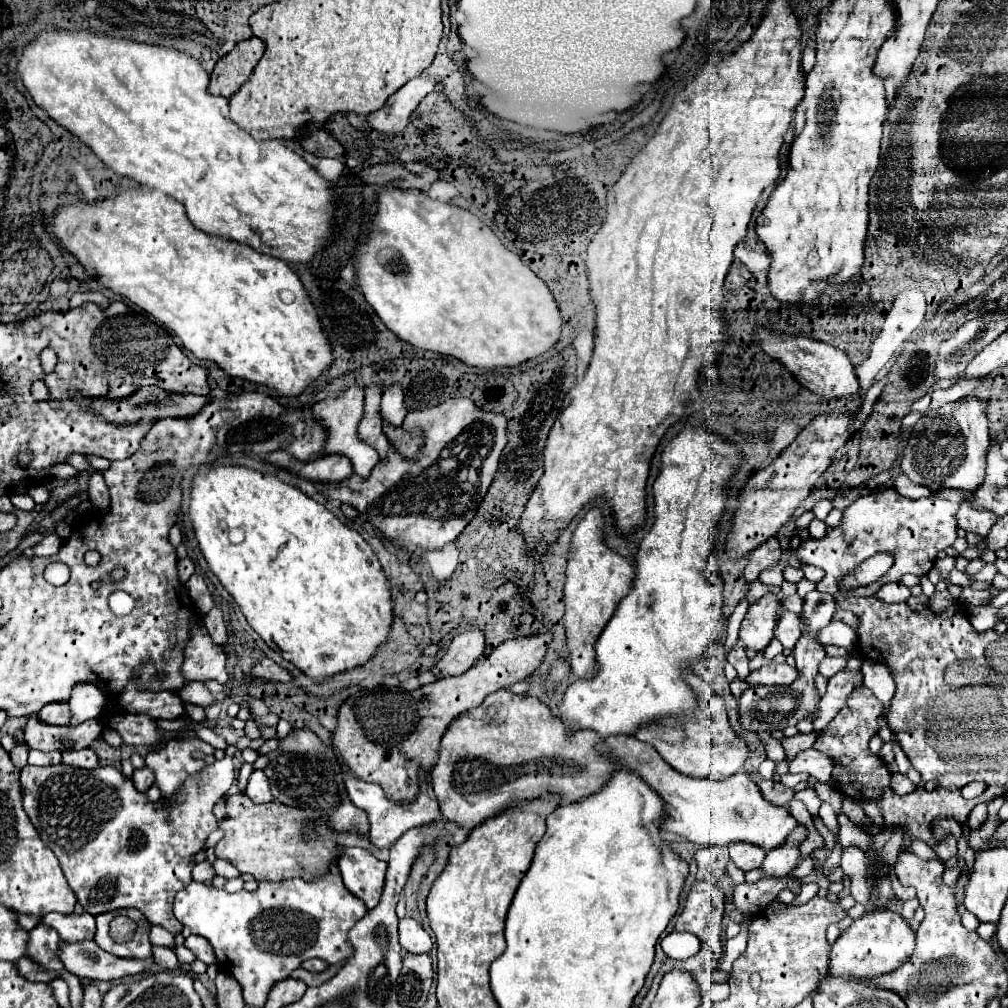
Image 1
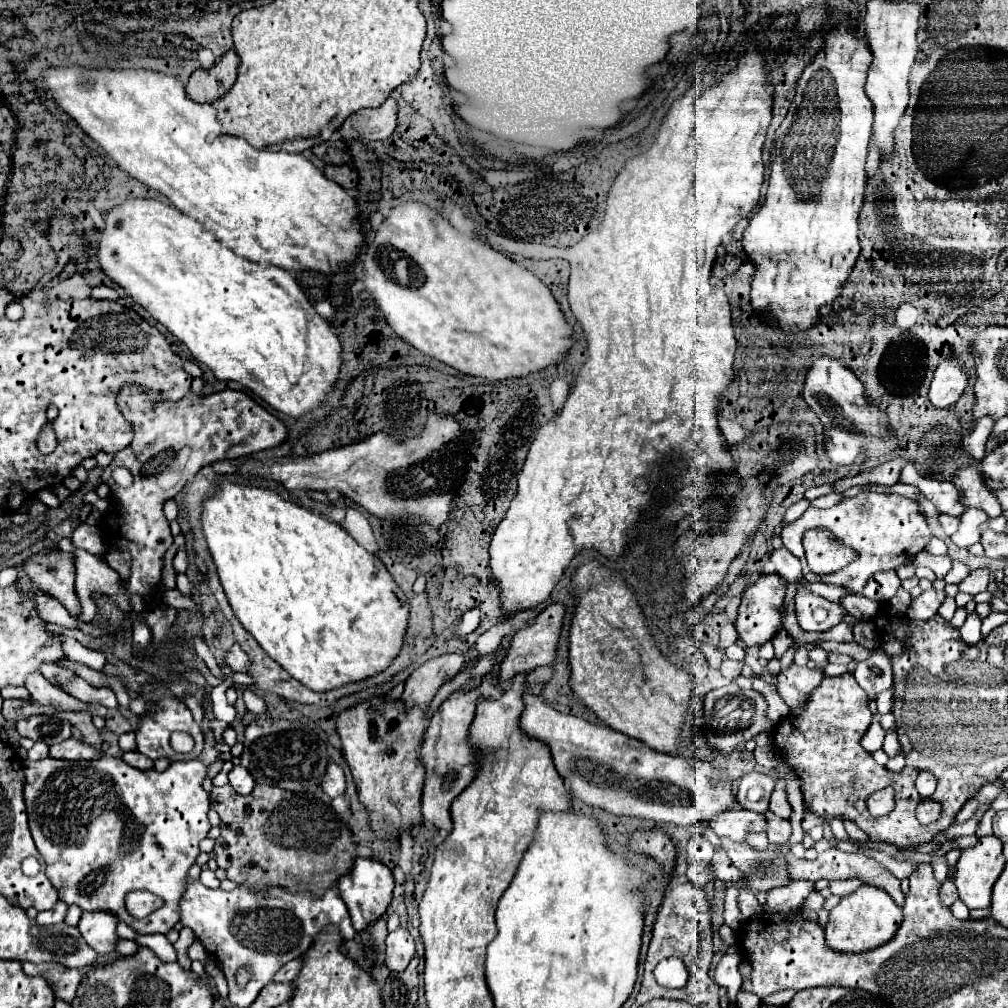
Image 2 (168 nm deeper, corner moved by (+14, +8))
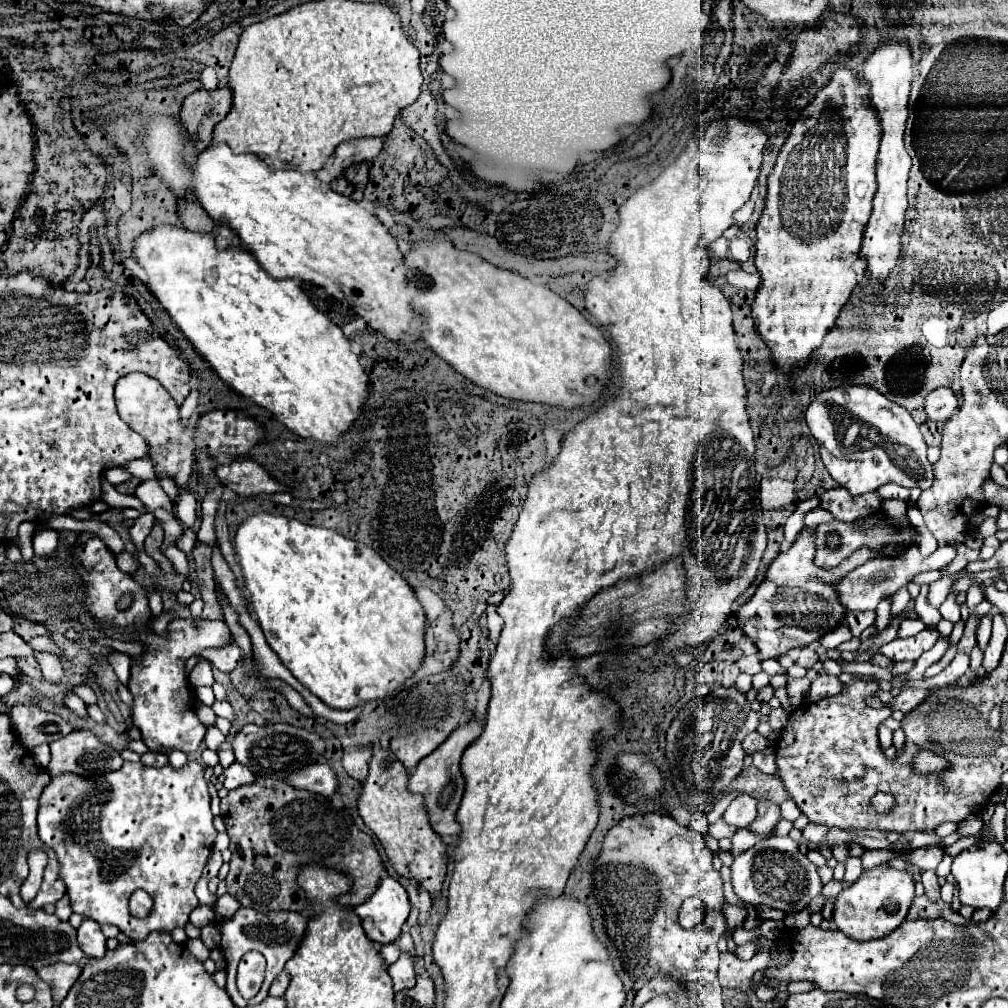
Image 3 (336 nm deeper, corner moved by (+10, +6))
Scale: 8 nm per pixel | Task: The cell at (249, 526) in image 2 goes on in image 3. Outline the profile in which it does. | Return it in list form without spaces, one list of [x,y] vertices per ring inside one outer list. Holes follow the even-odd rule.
[[[257,513],[239,525],[235,555],[269,647],[313,695],[333,709],[353,709],[375,701],[401,705],[397,697],[403,685],[423,665],[425,613],[411,585],[371,547],[345,539],[333,529],[311,527],[281,515]]]

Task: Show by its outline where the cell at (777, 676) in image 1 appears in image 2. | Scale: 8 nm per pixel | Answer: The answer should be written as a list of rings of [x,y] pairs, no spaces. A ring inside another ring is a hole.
[[[789,665],[787,669],[781,669],[773,679],[775,679],[775,687],[781,693],[783,701],[795,709],[797,705],[801,705],[805,699],[809,699],[811,691],[821,683],[825,675],[817,669],[809,669],[809,667],[799,667],[799,665]]]

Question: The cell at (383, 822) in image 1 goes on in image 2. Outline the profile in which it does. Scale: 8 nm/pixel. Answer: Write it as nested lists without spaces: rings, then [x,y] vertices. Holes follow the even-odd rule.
[[[331,763],[327,767],[327,773],[321,781],[321,789],[329,795],[329,797],[337,797],[337,795],[343,795],[347,785],[345,785],[345,775],[343,775],[343,769],[335,763]]]

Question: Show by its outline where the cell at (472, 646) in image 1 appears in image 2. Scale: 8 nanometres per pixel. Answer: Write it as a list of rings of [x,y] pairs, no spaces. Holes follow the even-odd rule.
[[[445,653],[425,661],[407,677],[403,699],[407,701],[409,707],[411,705],[427,707],[429,701],[435,697],[437,689],[441,687],[443,679],[459,673],[463,665],[465,665],[465,657],[459,653]]]

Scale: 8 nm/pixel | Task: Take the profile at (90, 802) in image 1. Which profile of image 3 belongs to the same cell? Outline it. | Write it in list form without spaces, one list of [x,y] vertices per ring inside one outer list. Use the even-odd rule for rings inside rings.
[[[125,761],[121,771],[103,775],[101,781],[77,775],[53,777],[39,797],[39,837],[57,853],[61,879],[67,885],[73,911],[97,921],[99,925],[111,923],[119,927],[133,941],[145,939],[151,931],[185,927],[189,913],[199,903],[193,889],[203,873],[217,835],[209,801],[203,765],[197,761],[187,761],[181,769],[171,765],[145,767],[143,763]],[[137,889],[147,891],[153,899],[153,909],[145,919],[131,917],[127,907],[131,893]]]

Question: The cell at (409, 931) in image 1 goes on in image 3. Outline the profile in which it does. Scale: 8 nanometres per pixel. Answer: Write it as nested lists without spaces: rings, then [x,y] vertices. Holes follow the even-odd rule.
[[[401,953],[399,961],[389,965],[389,975],[393,977],[395,983],[395,991],[403,991],[403,989],[411,989],[415,987],[415,971],[413,971],[413,959],[407,953]]]

